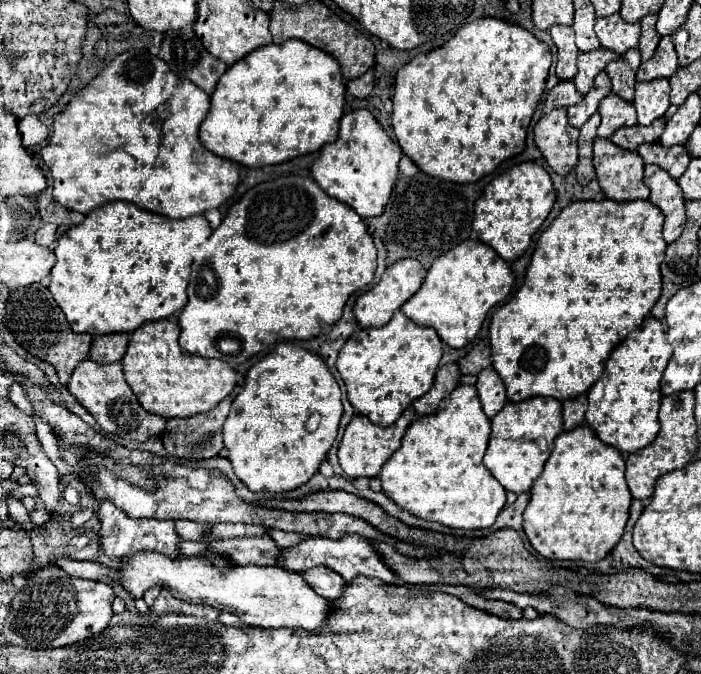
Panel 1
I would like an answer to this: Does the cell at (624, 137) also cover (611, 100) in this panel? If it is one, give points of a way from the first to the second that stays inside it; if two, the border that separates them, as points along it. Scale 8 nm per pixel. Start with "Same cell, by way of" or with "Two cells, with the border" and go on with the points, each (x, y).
Two cells, with the border (610, 139), (610, 136), (612, 136), (612, 134), (616, 130), (618, 130), (618, 128), (635, 126), (637, 123)

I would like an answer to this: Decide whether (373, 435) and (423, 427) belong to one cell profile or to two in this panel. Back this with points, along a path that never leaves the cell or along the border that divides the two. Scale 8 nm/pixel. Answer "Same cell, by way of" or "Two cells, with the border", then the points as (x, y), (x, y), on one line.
Two cells, with the border (378, 477), (381, 467), (400, 448), (402, 438), (408, 426), (418, 416)

